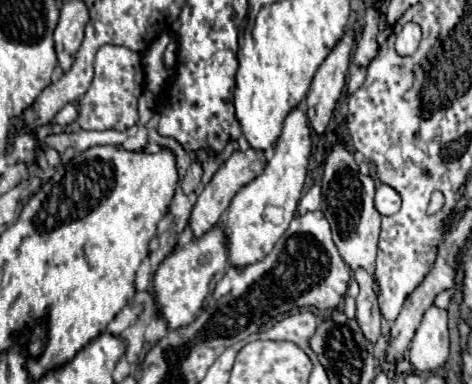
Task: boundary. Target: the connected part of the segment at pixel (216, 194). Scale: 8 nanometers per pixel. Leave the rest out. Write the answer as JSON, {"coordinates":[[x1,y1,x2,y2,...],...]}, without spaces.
{"coordinates":[[249,148,249,150,245,150,245,152,241,152,241,150,233,152,231,158,225,160,225,162,221,164,221,168,213,174,211,182,205,186,205,190,203,190,203,192,199,194,199,198,197,198,197,204,195,204,195,208,193,208,193,212,191,212,191,220,189,220,189,226,191,226,191,230,193,230,193,236,201,236,201,234,205,234,207,230,211,230,211,226,215,226,215,224,219,222,221,214,223,214,223,212,227,210,227,206,231,204,233,196,235,196,245,184,249,184,255,176,259,176,259,172,263,172,265,164,267,164,265,152,259,152,259,150,253,150,253,148]]}

